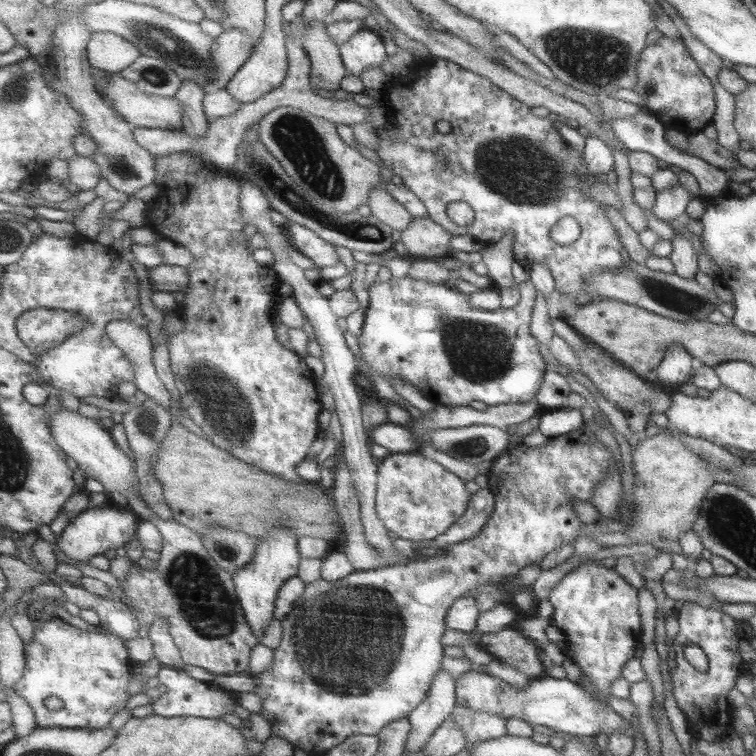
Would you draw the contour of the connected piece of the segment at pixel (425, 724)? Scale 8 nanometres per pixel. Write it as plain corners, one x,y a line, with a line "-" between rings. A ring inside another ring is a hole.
442,667
433,679
433,686
425,701
408,717
412,732
405,746
406,753
422,751
432,740
433,734
451,718
457,704
457,679

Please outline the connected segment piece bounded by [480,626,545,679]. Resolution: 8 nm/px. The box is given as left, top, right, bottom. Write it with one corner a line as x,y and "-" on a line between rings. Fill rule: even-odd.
511,626
497,633
484,633
481,644
497,659
517,668
530,679
544,676
545,668
539,659
540,643

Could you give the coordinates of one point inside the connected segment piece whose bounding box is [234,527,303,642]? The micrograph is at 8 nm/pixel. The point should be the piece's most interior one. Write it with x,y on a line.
278,558

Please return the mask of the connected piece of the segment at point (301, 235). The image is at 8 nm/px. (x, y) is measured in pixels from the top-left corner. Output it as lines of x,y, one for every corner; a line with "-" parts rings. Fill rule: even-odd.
292,221
288,227
293,239
292,245
311,258
319,268
330,267
340,262
339,256
335,252
335,245
323,240
315,231

